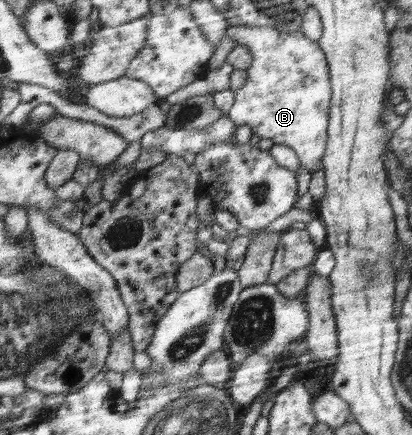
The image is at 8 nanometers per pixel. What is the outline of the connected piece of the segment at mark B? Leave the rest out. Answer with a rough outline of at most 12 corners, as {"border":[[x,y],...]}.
{"border":[[229,25],[252,55],[229,117],[294,150],[328,148],[331,82],[317,42]]}

